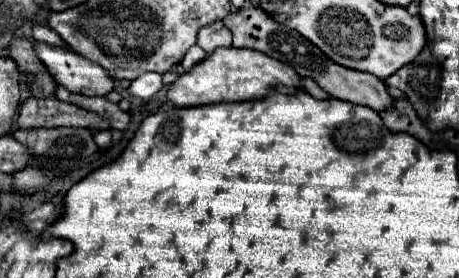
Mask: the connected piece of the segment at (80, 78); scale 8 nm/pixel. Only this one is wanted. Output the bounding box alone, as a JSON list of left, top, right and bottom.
[35,42,115,96]

